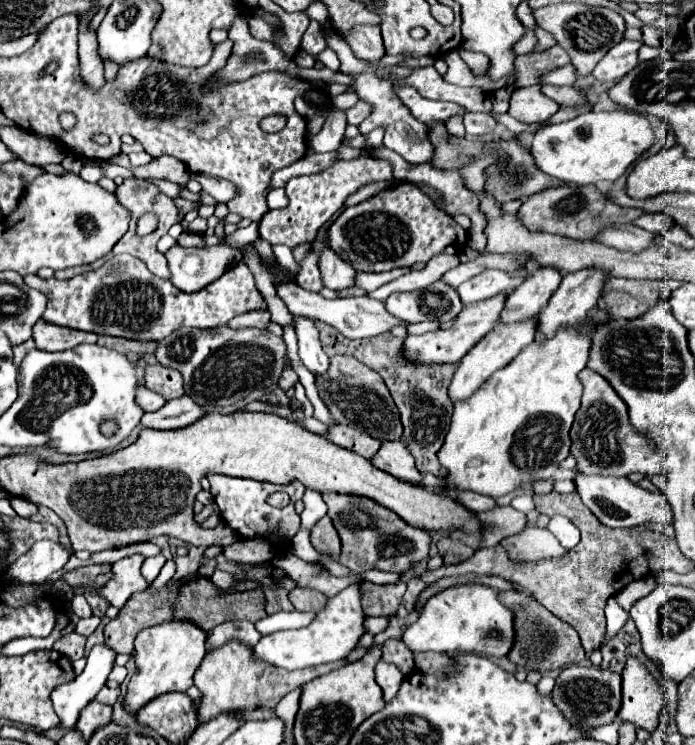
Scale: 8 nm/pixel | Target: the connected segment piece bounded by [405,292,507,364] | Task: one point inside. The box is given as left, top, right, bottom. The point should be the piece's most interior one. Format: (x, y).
(442, 346)

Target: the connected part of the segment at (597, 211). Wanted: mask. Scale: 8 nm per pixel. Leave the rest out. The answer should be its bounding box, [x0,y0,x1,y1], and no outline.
[517,184,643,240]

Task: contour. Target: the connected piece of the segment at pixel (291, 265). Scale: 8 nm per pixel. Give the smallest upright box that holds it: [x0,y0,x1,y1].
[273,246,299,274]

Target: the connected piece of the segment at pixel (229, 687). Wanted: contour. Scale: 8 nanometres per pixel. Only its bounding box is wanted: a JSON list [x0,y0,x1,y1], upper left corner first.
[195,640,317,722]

